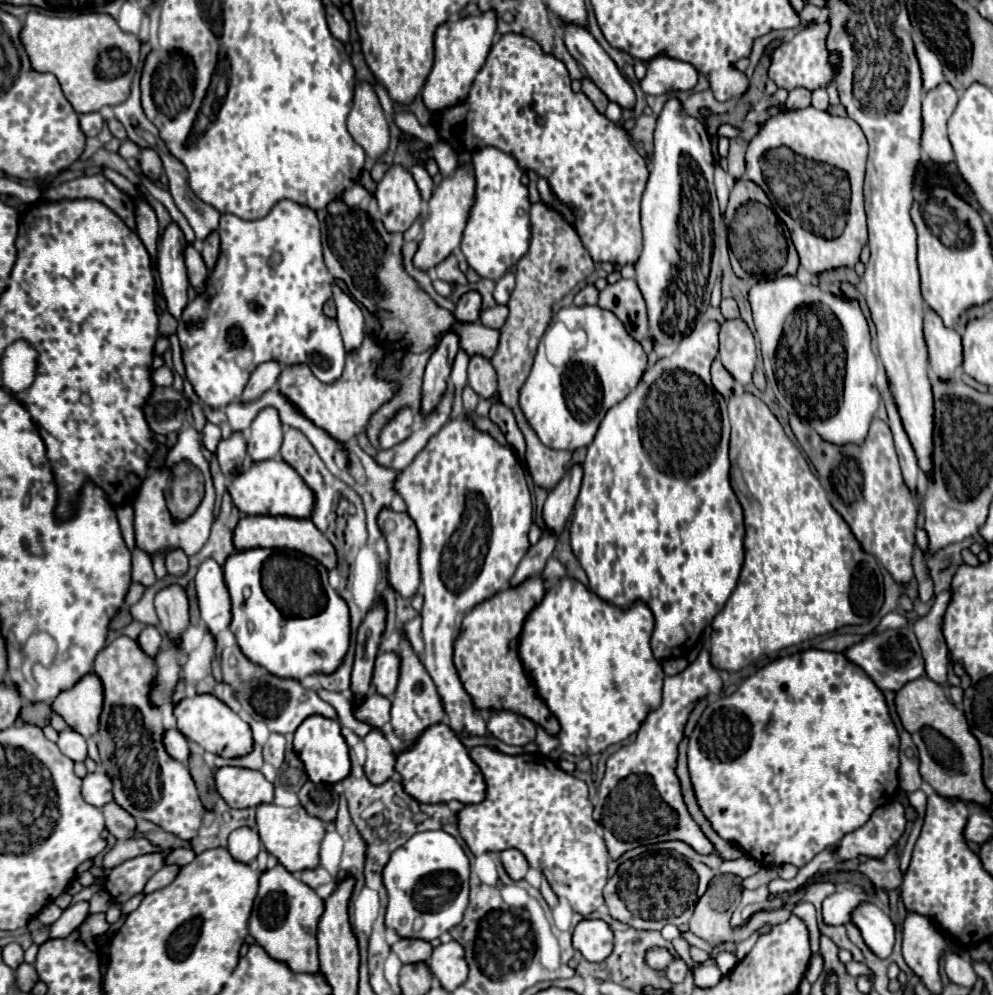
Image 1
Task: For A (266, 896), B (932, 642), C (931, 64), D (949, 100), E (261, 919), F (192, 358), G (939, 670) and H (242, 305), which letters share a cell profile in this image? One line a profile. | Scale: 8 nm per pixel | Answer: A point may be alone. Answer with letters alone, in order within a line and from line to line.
A E
B G
C
D
F H

